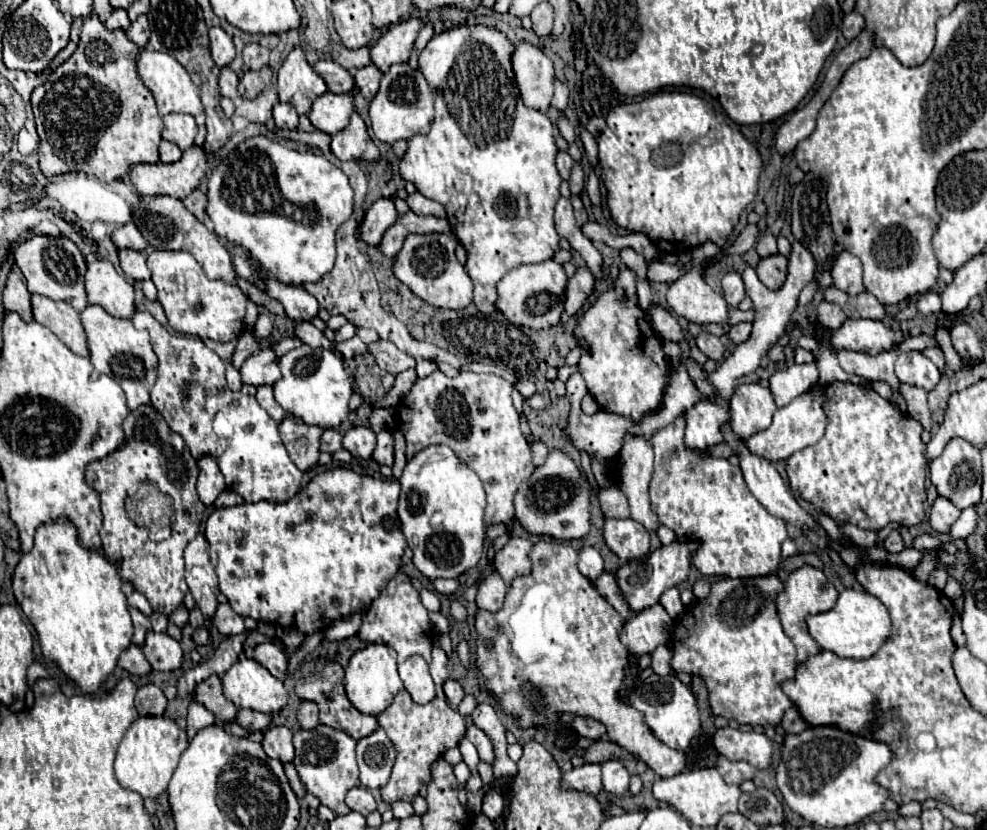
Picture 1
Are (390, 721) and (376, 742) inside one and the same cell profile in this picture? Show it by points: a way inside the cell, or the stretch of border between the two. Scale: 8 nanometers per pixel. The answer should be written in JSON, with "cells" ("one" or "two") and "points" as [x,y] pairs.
{"cells":"two","points":[[380,726],[385,729],[397,750],[397,758],[395,765],[393,765],[391,776],[387,784],[383,785],[380,789]]}

